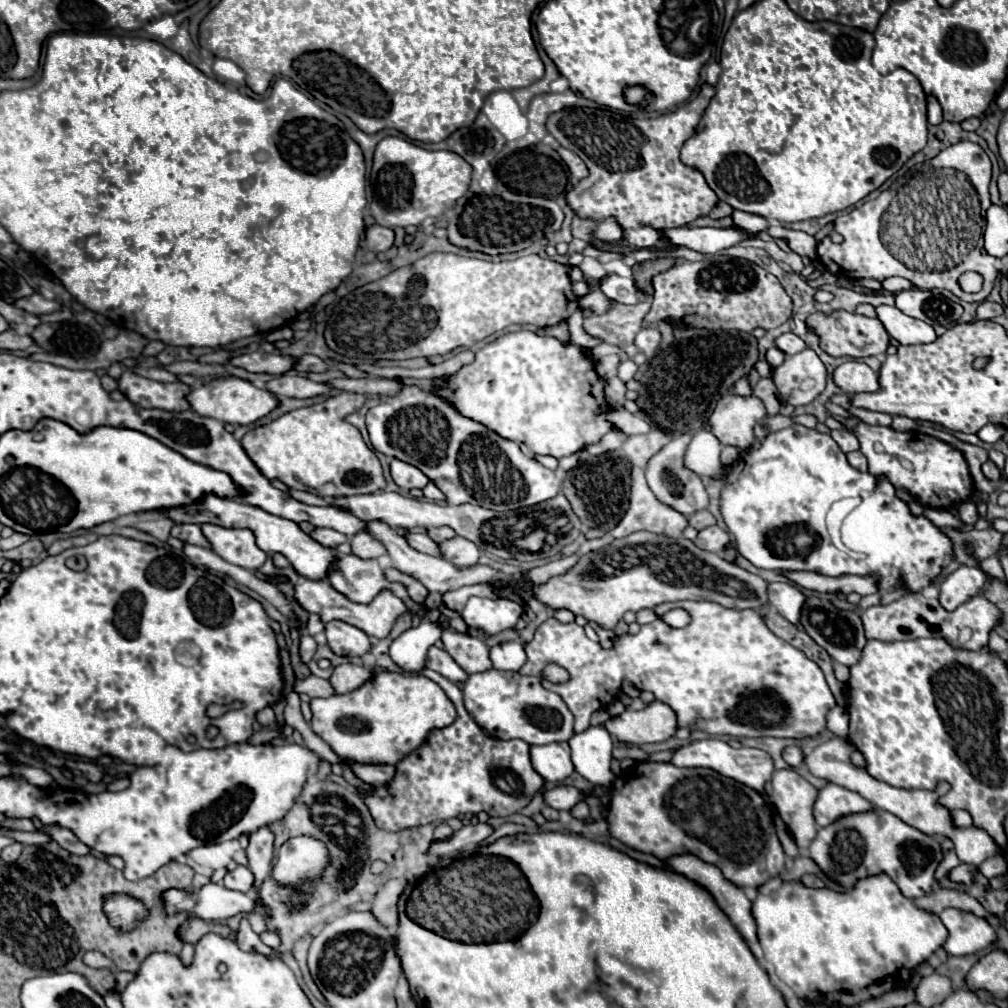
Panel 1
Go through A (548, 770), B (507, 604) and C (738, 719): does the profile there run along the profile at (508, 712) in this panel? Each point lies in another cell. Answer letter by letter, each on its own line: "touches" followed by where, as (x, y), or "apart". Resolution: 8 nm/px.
A: touches (548, 743)
B: apart
C: touches (564, 703)

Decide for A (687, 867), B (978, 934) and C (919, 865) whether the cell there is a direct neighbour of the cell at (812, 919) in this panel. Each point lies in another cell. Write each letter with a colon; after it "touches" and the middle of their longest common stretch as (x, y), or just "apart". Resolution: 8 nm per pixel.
A: touches (754, 921)
B: touches (944, 927)
C: touches (889, 878)

